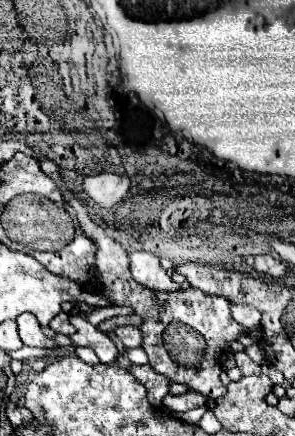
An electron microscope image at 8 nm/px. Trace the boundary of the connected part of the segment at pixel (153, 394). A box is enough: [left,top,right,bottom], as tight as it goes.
[128,364,170,408]

